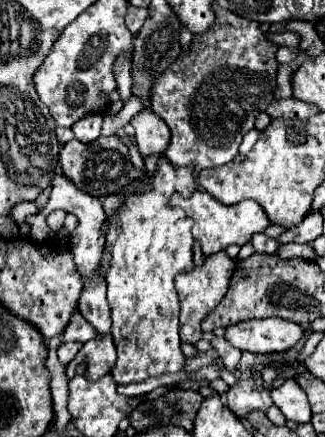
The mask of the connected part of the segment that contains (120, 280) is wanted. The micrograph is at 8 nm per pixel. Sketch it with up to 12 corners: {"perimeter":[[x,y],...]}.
{"perimeter":[[193,169],[109,217],[107,301],[129,385],[185,367],[173,279],[193,271]]}

